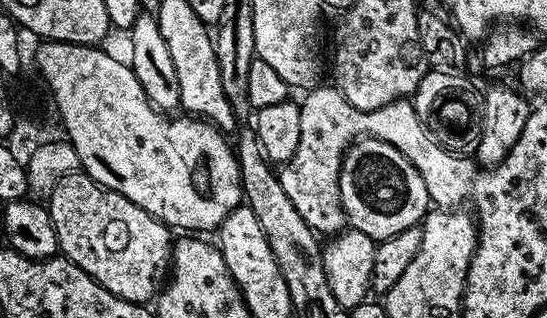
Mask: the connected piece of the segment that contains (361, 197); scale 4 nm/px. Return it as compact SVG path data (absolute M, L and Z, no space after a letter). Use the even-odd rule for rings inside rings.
M358 138L345 151L339 190L348 227L367 234L374 242L391 238L391 234L399 234L399 230L418 227L431 208L419 170L415 170L395 146L372 138Z

